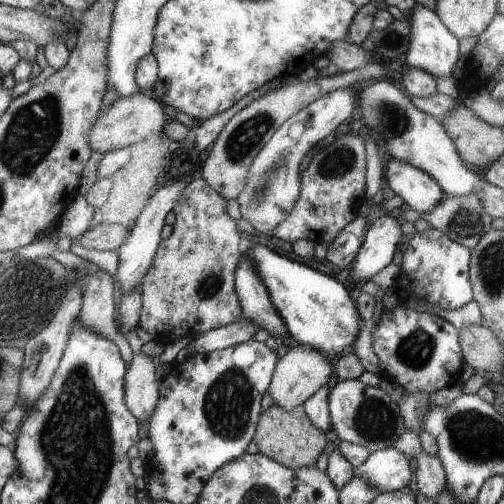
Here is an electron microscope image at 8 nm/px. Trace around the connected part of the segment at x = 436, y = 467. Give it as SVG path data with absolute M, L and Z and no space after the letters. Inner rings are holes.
M425 451L417 454L412 462L418 491L437 500L438 494L442 493L447 484L443 462L438 456L430 455Z

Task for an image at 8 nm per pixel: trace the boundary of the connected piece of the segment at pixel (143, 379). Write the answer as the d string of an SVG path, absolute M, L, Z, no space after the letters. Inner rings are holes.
M141 351L132 357L127 374L127 401L130 410L138 422L148 426L161 396L160 381L156 379L157 365L153 357Z

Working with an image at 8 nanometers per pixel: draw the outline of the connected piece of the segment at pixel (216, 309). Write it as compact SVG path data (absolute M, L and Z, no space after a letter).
M203 178L190 181L174 205L176 220L173 231L167 239L160 241L152 264L144 275L142 284L143 305L138 324L152 340L164 346L176 339L203 333L210 329L228 326L242 312L241 304L236 300L237 288L234 288L234 270L240 262L240 232L236 222L226 214L226 200Z

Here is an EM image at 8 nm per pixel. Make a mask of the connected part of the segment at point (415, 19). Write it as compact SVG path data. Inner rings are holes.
M416 3L409 18L409 47L407 51L407 64L413 69L429 72L434 78L448 78L456 60L458 60L458 40L449 27L429 7Z

